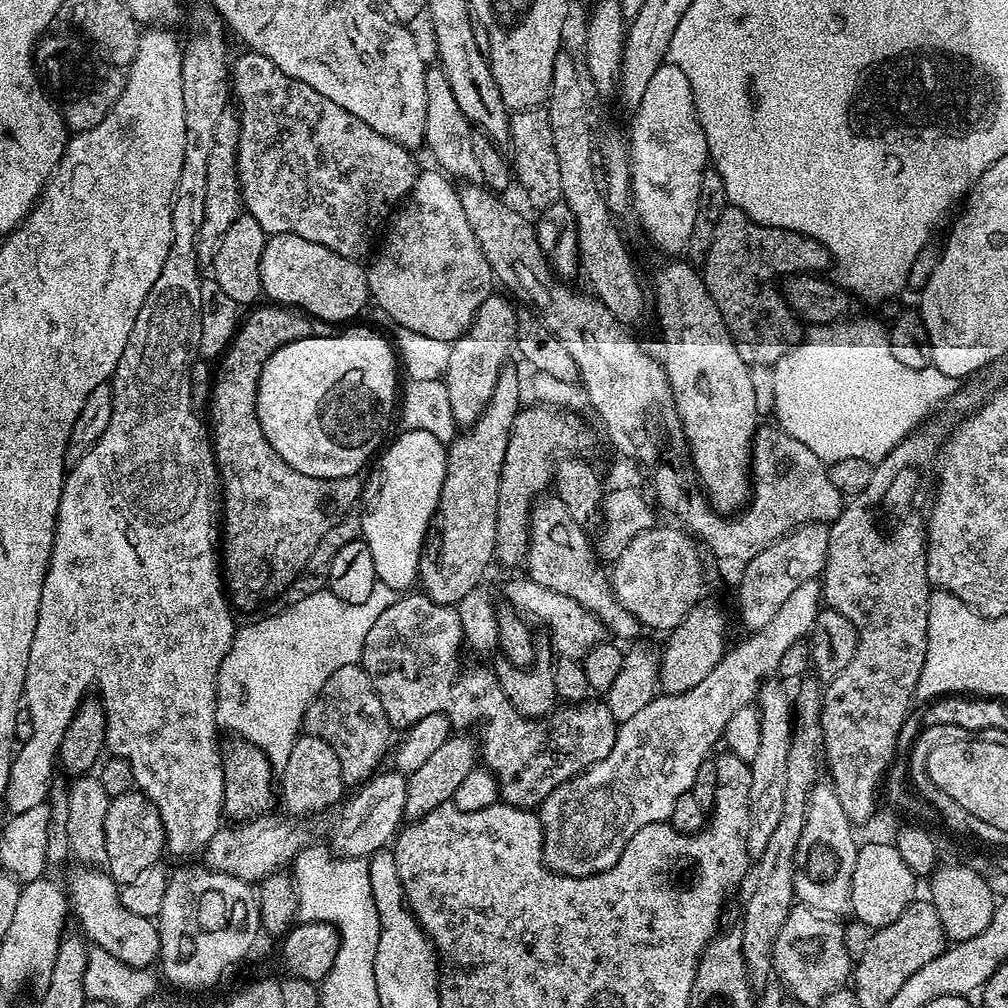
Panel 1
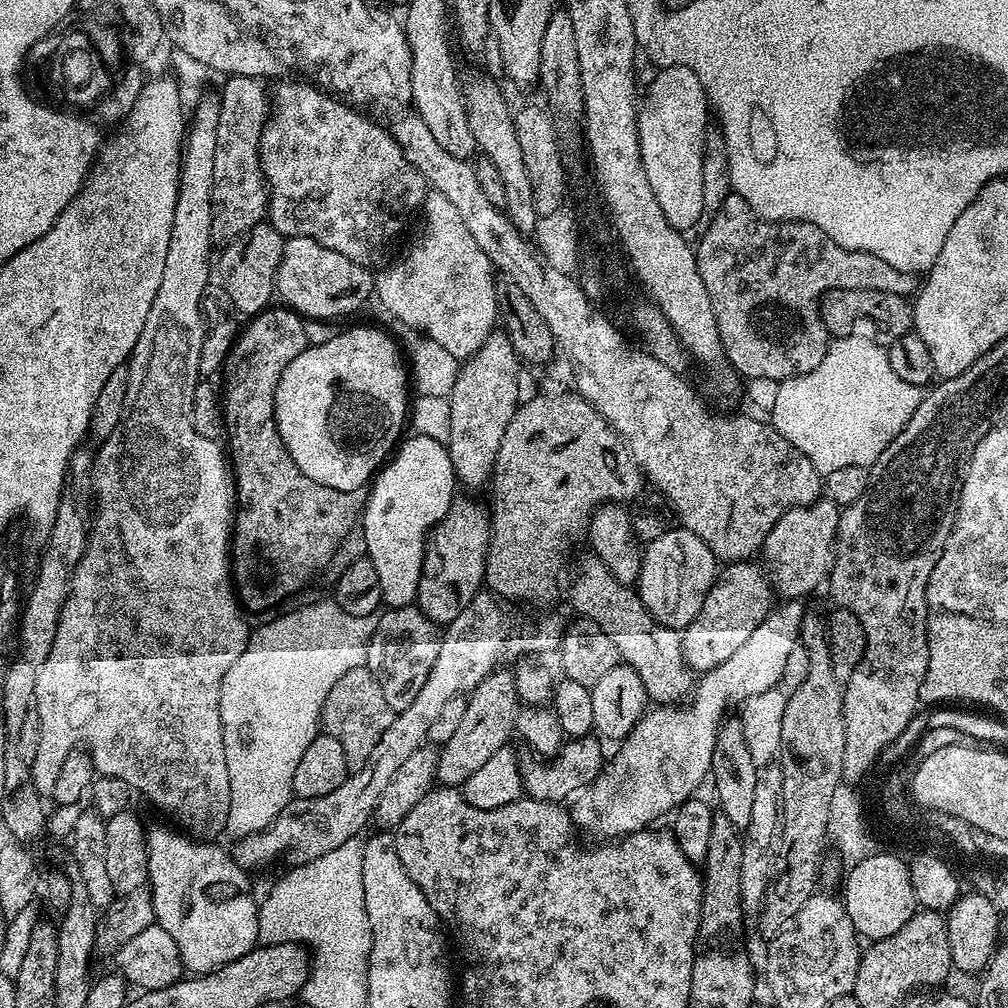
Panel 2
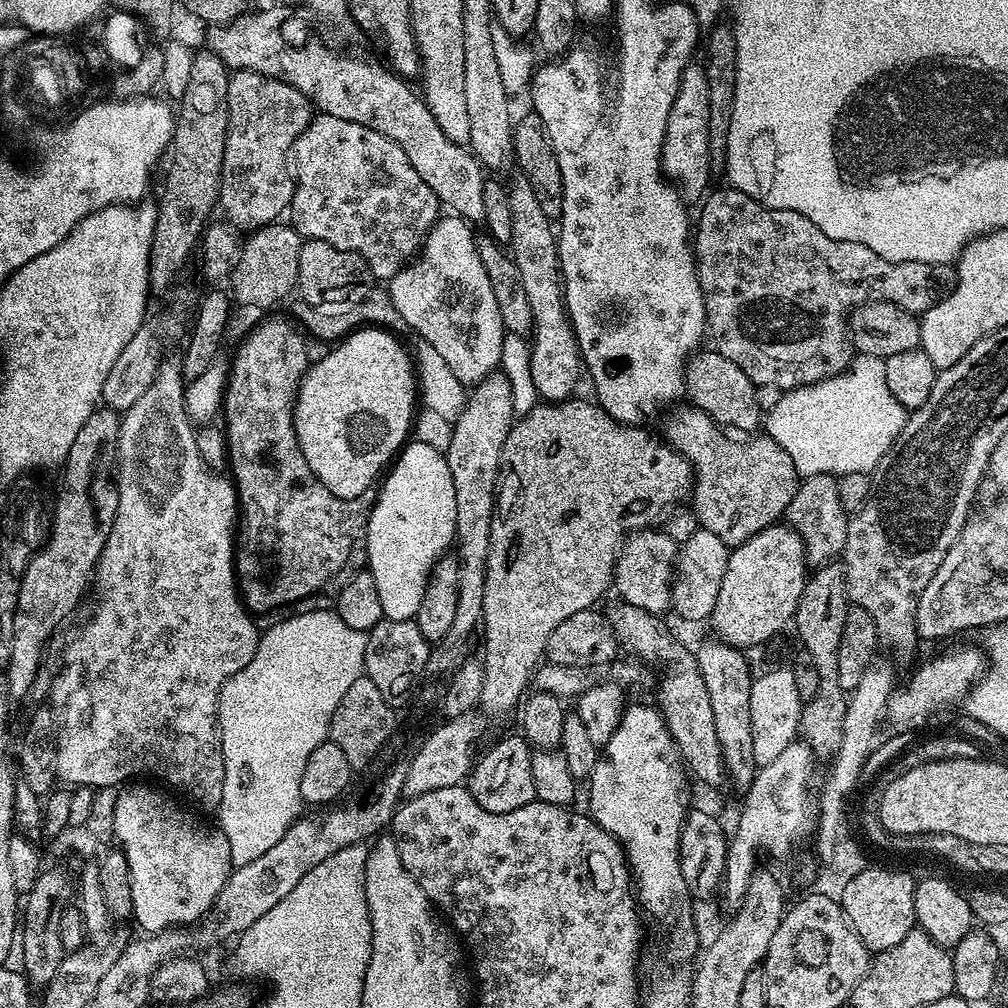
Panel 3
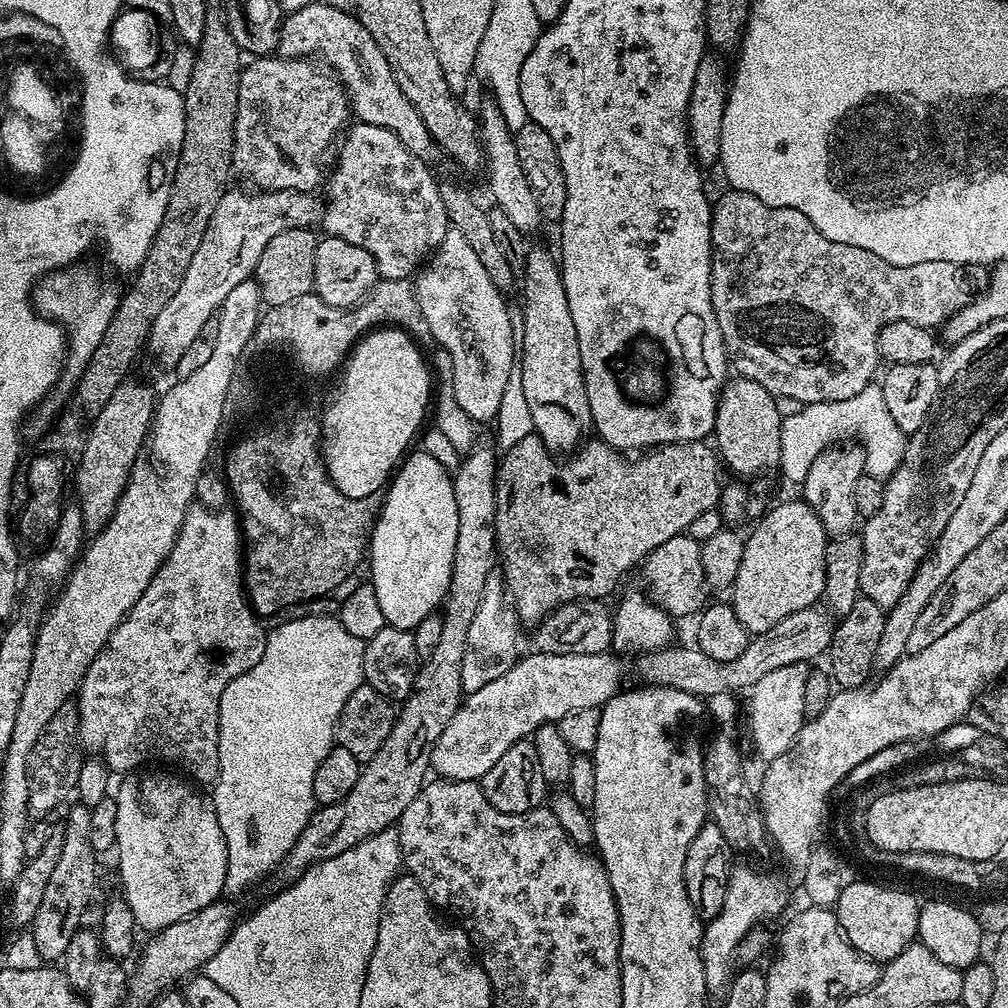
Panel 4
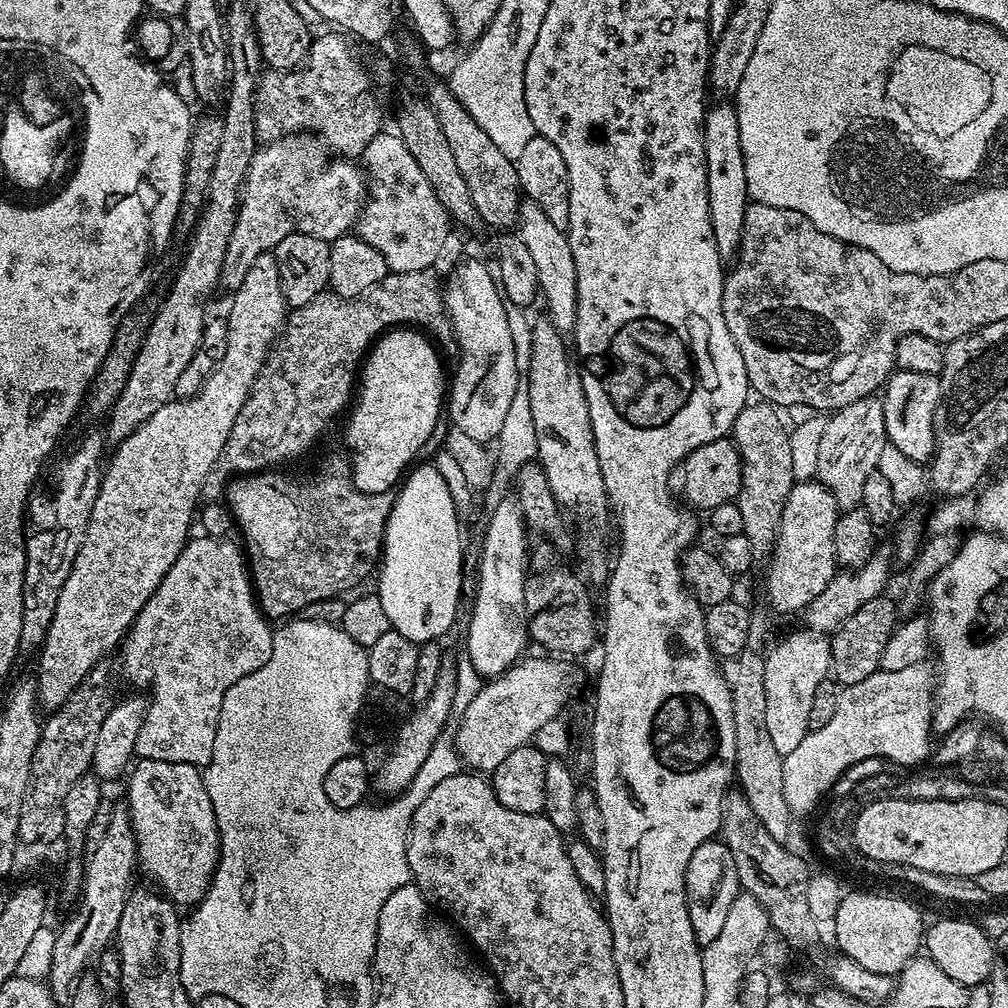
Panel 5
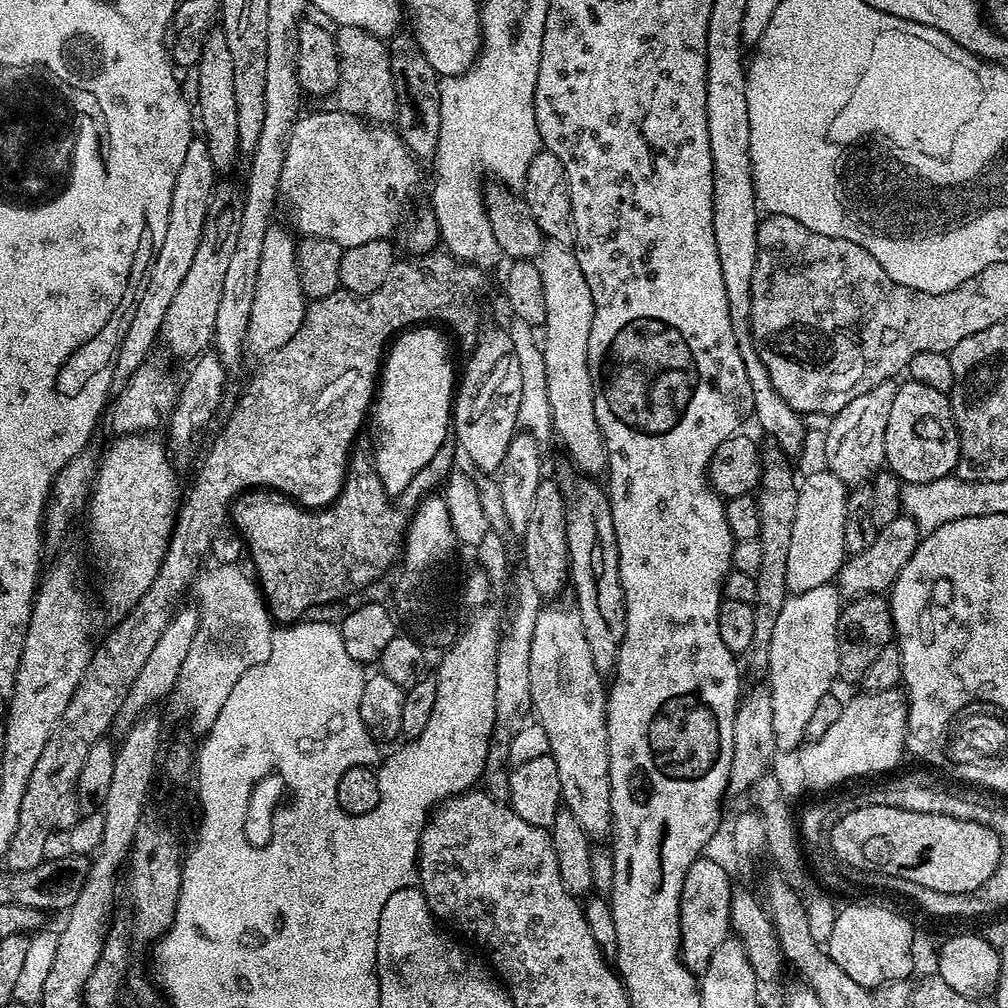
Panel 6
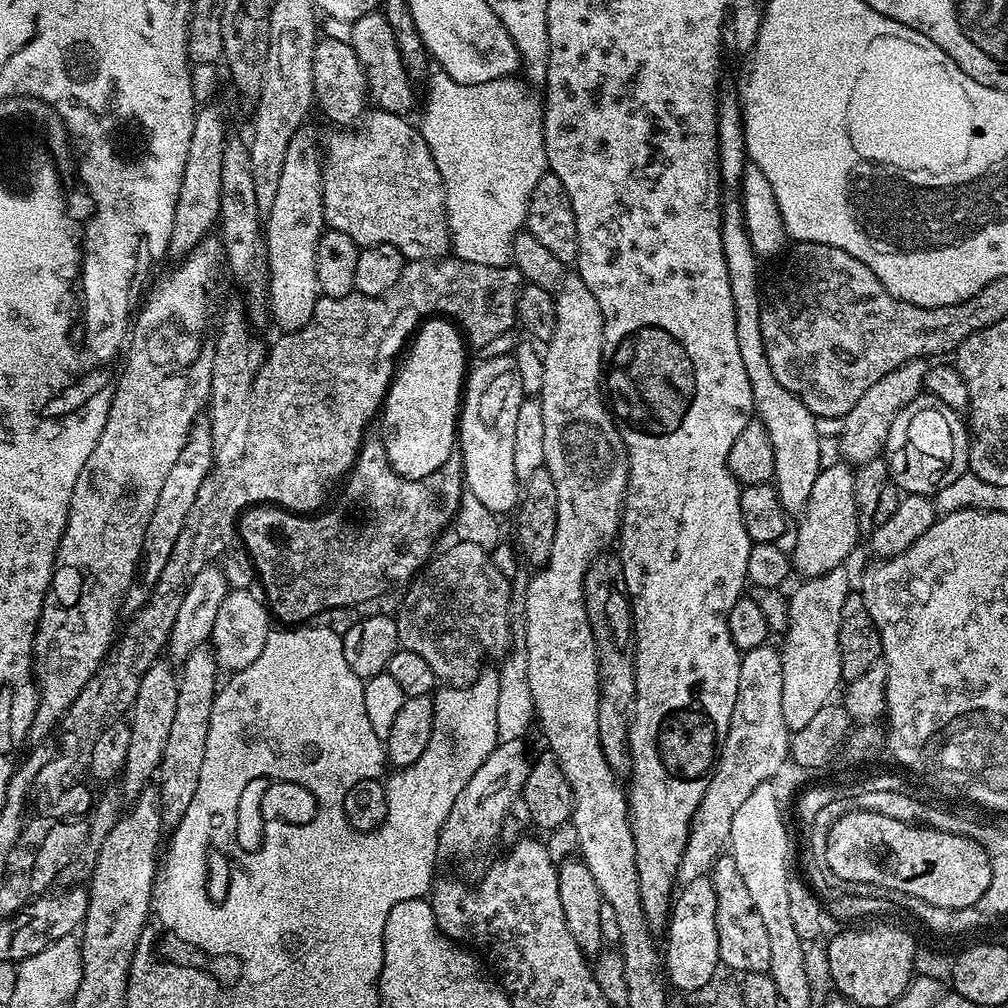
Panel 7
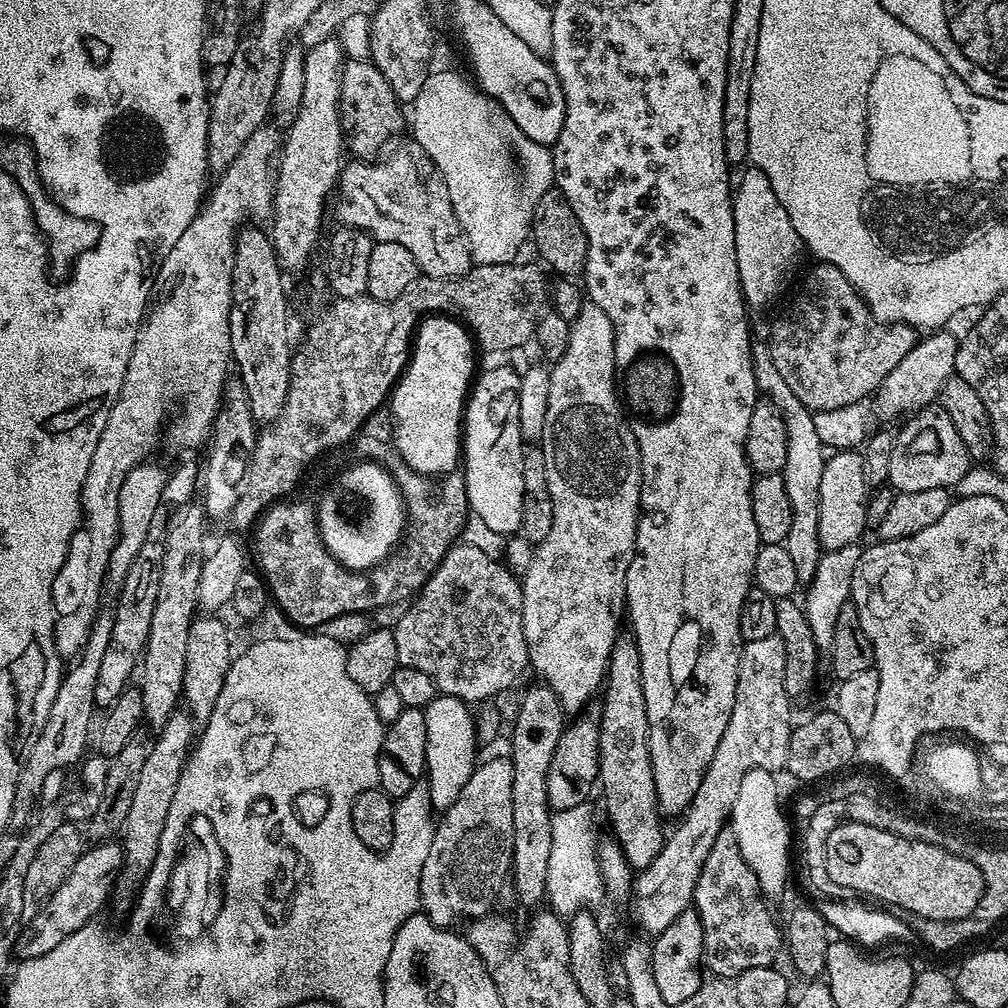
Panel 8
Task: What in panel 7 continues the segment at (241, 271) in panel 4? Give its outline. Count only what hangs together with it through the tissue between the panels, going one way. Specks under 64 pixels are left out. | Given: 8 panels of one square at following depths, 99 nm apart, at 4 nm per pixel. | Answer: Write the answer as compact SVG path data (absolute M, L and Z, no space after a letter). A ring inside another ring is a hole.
M372 110L355 130L333 131L336 133L322 148L324 223L331 231L350 234L358 246L389 244L403 254L405 261L438 260L447 257L452 246L444 183L419 127L410 121L398 114Z

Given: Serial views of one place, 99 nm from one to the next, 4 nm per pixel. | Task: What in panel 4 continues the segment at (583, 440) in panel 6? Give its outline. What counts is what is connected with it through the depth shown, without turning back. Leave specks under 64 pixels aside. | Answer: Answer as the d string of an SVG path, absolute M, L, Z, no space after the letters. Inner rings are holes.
M488 102L481 112L478 112L478 131L484 147L486 173L488 172L488 188L492 191L495 207L505 211L513 220L514 226L525 234L536 232L542 225L542 217L538 210L538 202L530 190L530 182L526 182L526 173L518 162L518 150L513 129L506 126L506 118L496 108L495 103Z

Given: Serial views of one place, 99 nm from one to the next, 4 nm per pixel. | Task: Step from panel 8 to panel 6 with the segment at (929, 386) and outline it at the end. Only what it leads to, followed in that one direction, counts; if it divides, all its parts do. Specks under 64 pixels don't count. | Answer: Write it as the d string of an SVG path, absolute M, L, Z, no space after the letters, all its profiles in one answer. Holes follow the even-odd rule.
M895 379L858 394L841 412L832 417L832 425L822 436L824 442L824 460L827 471L838 474L842 482L849 486L859 486L871 481L884 464L884 447L886 446L886 422L890 419L890 406L894 406L894 394L898 384Z

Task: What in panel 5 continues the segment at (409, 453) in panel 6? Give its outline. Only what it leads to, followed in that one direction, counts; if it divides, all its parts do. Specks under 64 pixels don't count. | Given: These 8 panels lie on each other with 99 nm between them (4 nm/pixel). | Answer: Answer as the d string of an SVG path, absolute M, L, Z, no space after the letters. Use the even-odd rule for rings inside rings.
M412 326L395 327L383 333L372 345L358 376L354 403L347 413L347 451L351 453L352 481L358 490L366 494L392 492L417 459L415 456L423 450L424 443L431 438L446 404L446 376L444 380L444 368L436 350L437 345L423 331Z

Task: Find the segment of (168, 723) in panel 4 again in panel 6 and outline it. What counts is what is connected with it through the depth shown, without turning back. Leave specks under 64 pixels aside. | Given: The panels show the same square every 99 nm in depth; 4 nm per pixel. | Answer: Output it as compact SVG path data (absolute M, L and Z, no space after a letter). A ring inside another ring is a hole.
M217 563L213 567L197 572L190 585L200 613L198 634L194 634L190 654L182 662L182 674L178 674L176 689L170 697L173 710L185 716L197 734L206 733L214 726L214 718L218 718L242 674L270 658L274 631L274 621L257 581L236 564Z

